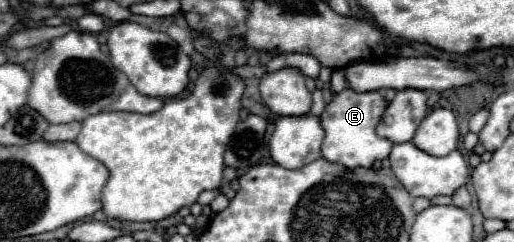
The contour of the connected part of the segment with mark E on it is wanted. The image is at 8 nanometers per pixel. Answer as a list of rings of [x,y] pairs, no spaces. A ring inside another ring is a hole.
[[[344,89],[342,93],[336,93],[332,103],[326,105],[326,111],[320,117],[322,129],[326,131],[322,143],[322,157],[330,163],[344,165],[346,169],[372,167],[374,161],[384,161],[390,155],[392,143],[376,135],[376,125],[382,119],[386,105],[388,103],[380,95],[380,91],[354,93],[352,89]]]

